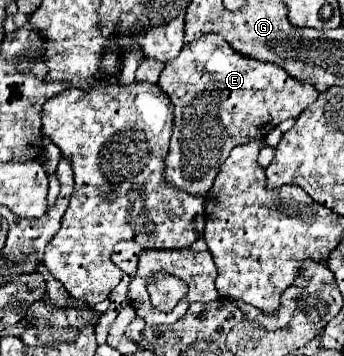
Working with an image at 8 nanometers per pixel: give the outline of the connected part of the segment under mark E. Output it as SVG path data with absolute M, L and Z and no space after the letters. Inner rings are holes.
M205 34L185 44L181 54L165 64L159 88L175 106L175 128L163 170L165 182L195 196L207 194L221 162L235 146L265 138L279 122L297 118L319 96L313 84L295 80L275 64L237 54L217 34Z

